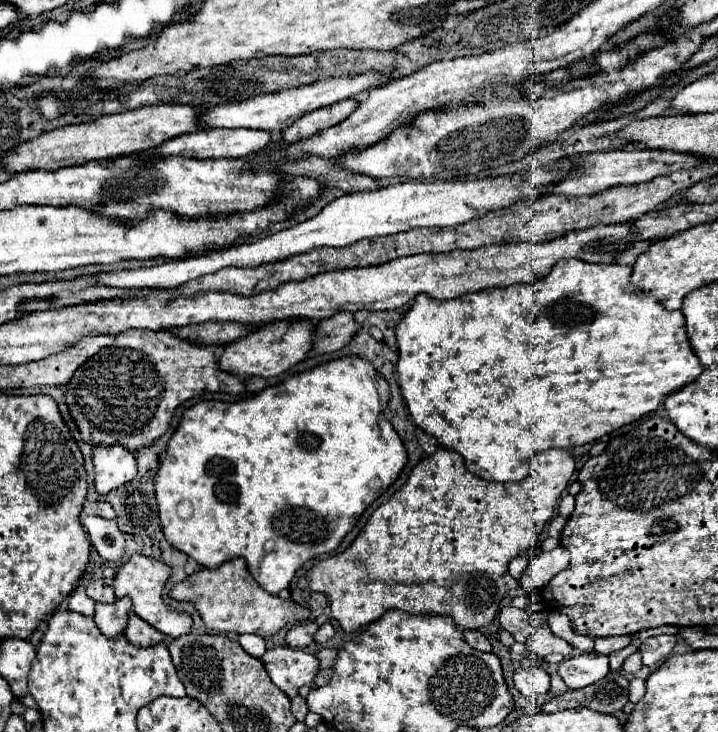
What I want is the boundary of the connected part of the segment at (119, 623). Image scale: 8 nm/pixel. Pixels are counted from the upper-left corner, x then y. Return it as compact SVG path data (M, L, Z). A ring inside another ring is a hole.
M115 598L115 602L97 602L95 606L95 624L105 632L105 636L123 634L127 626L127 616L131 612L131 598Z

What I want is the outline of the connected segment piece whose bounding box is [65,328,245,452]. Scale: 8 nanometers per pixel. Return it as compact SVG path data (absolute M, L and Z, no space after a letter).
M131 328L127 332L121 332L115 338L115 344L109 348L103 348L97 352L91 360L87 360L75 376L69 380L65 398L67 406L71 410L71 416L77 422L77 428L81 432L81 438L85 442L97 444L97 446L111 446L111 444L123 444L131 452L153 444L163 432L167 430L173 412L179 404L185 400L199 396L201 392L229 392L229 394L243 394L245 384L231 372L225 372L219 368L219 356L223 354L225 344L199 344L185 338L179 338L177 334L169 330L141 330Z

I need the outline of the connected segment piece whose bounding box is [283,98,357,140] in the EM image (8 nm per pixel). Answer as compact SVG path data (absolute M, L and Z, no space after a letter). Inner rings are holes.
M345 98L339 100L337 104L309 112L307 116L299 118L291 128L287 128L283 136L287 136L287 140L299 140L299 136L309 136L311 132L319 132L319 128L339 124L339 120L345 120L355 110L355 104L357 104L355 98Z

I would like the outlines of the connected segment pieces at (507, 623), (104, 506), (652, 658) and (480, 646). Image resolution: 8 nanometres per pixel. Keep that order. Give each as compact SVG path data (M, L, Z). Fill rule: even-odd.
M505 606L499 612L499 624L503 630L511 632L517 642L525 642L527 636L535 630L535 624L531 624L531 614L527 610L519 610L513 606Z
M85 502L83 512L85 514L95 514L95 516L101 516L101 518L115 520L115 510L111 508L109 502Z
M653 636L653 638L647 638L641 644L641 648L639 648L639 652L643 656L643 664L645 666L653 666L653 664L663 662L671 654L671 650L675 646L675 640L677 640L675 636Z
M465 630L465 640L471 646L475 646L475 650L483 650L483 652L491 650L491 642L487 640L487 636L481 630Z

